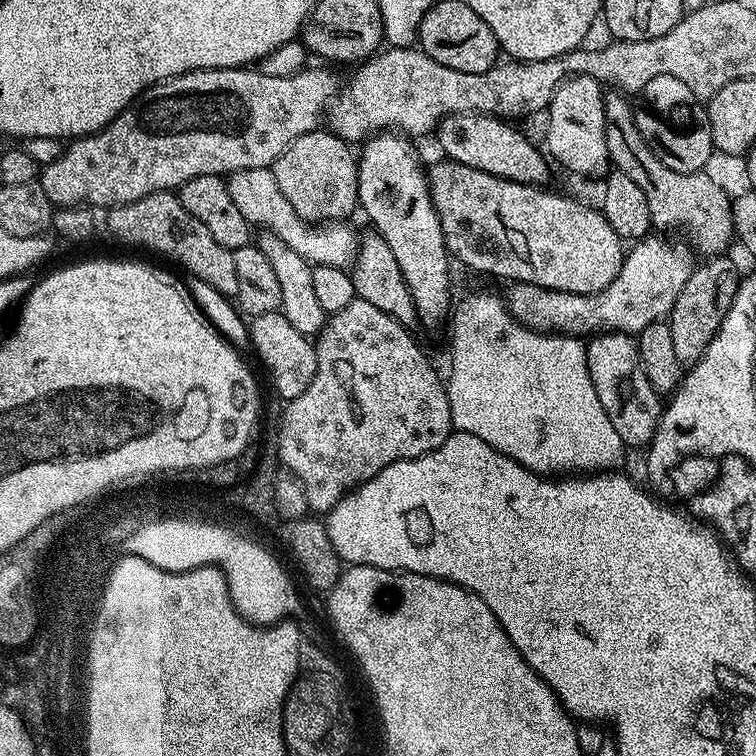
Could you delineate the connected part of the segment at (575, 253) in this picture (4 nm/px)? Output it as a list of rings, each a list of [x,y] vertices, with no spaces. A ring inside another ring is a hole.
[[[447,158],[441,161],[441,164],[429,167],[426,175],[449,257],[457,261],[460,259],[466,267],[485,272],[488,276],[497,276],[500,280],[533,284],[570,294],[594,294],[598,290],[606,290],[606,286],[618,278],[618,270],[622,270],[626,255],[626,244],[618,234],[614,234],[599,207],[592,205],[591,208],[580,200],[571,200],[556,192],[544,192],[548,190],[534,184],[503,180],[501,176],[486,174]]]

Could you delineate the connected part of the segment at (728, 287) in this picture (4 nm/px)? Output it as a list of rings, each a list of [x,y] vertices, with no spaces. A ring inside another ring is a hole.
[[[721,254],[707,257],[704,264],[697,263],[693,267],[686,286],[682,286],[682,294],[678,294],[678,302],[674,302],[671,312],[666,317],[670,326],[670,335],[674,337],[674,351],[678,353],[681,366],[691,366],[699,362],[706,346],[714,338],[718,326],[722,326],[722,318],[726,318],[726,310],[734,302],[734,294],[742,279],[742,272],[736,269],[731,255]]]

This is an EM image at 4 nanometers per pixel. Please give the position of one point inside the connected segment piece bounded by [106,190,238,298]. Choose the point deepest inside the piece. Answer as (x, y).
(159, 222)

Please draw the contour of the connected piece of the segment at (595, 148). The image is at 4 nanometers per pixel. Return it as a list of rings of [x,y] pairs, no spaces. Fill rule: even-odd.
[[[569,76],[563,80],[554,90],[550,98],[546,115],[548,125],[544,128],[544,144],[547,155],[553,161],[556,160],[568,172],[576,176],[597,176],[603,177],[609,171],[610,161],[606,150],[606,118],[604,117],[604,93],[600,81],[589,76]]]

